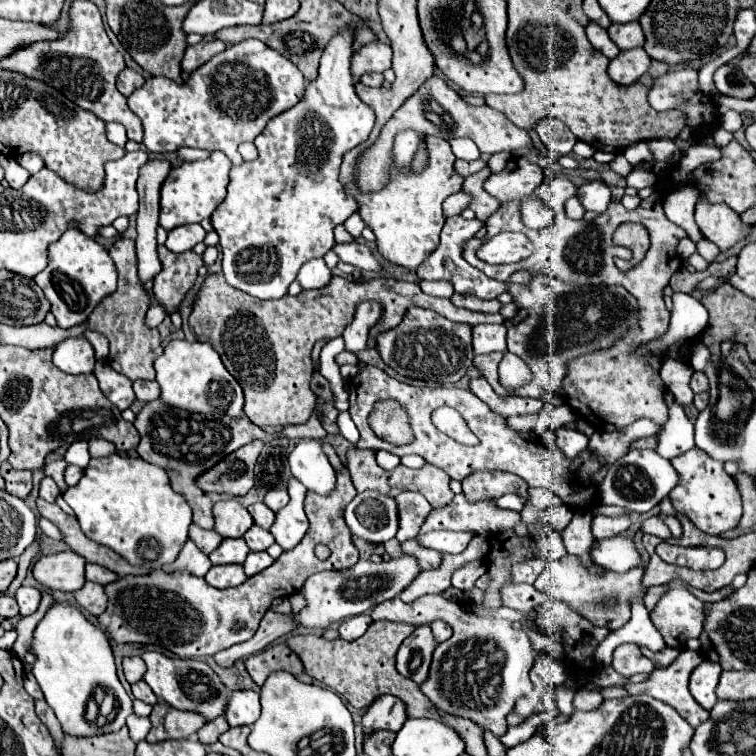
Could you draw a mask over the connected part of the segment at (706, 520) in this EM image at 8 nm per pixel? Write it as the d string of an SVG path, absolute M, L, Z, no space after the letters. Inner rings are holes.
M691 448L689 452L677 456L671 460L673 468L679 474L679 484L671 490L669 498L677 512L685 514L697 528L701 528L707 534L721 534L727 530L733 530L741 518L741 494L739 488L723 468L723 462L713 460L707 452L701 448Z

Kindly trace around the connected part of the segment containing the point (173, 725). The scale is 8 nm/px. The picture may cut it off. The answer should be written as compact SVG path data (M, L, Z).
M159 702L153 706L149 720L153 726L145 738L147 742L191 738L205 724L205 720L201 720L201 716L197 716L193 712L181 712L165 702Z

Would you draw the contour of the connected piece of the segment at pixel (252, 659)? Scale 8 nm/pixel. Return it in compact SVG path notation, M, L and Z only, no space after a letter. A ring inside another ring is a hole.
M277 644L277 646L271 646L271 648L255 654L255 656L249 656L245 660L245 668L247 668L249 676L253 678L253 682L261 686L265 682L265 678L277 670L285 670L293 676L299 676L301 660L285 644Z

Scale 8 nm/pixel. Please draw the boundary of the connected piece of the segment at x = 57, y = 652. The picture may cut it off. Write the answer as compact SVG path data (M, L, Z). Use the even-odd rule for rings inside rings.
M55 604L47 610L47 614L33 632L33 654L37 654L37 662L33 664L33 676L37 678L47 704L59 718L63 734L75 738L89 738L117 732L125 726L125 720L133 714L133 708L131 698L127 696L115 674L115 660L109 640L105 632L93 626L75 606ZM97 686L105 686L109 692L113 692L121 706L115 720L105 726L91 726L85 720L85 706Z

